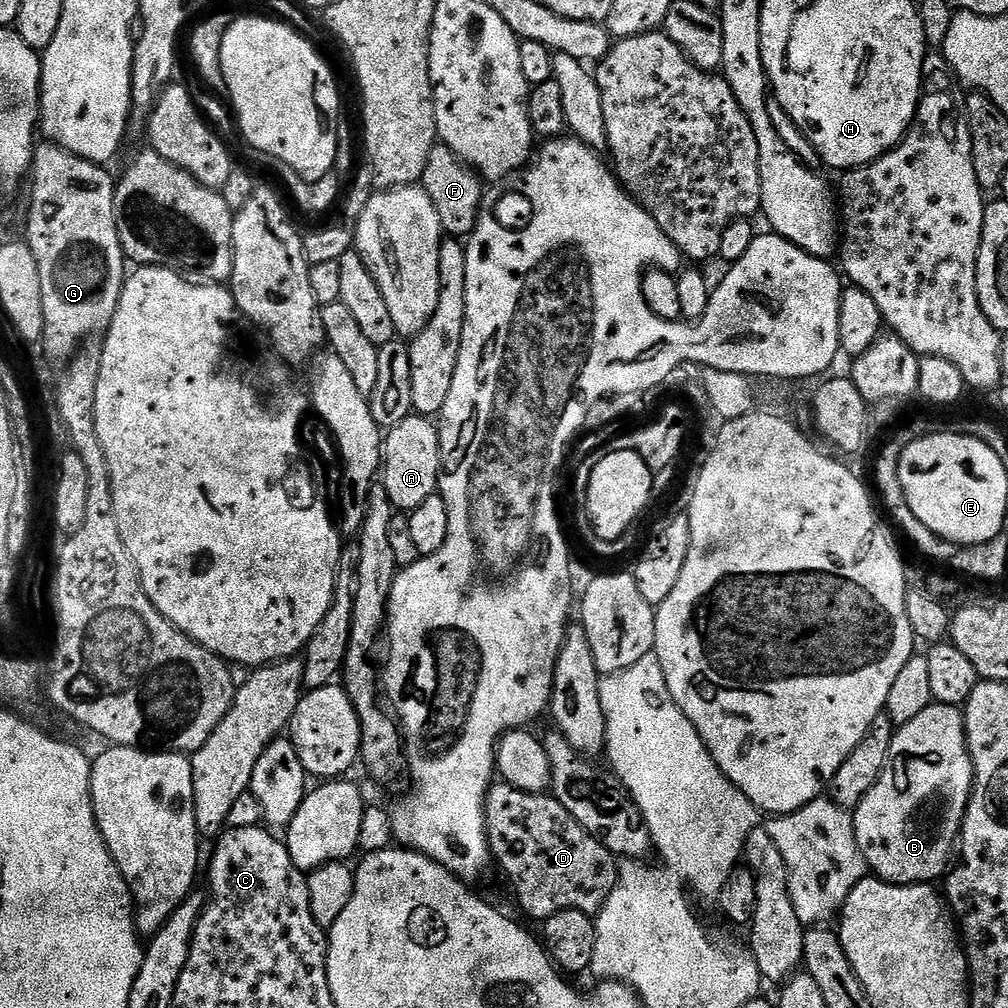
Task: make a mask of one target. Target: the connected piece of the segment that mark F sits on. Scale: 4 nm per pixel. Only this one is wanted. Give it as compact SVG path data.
M437 144L432 148L422 174L420 187L433 203L434 210L438 213L441 231L447 237L462 240L476 231L484 201L482 186L484 184L481 177L461 163L448 147Z

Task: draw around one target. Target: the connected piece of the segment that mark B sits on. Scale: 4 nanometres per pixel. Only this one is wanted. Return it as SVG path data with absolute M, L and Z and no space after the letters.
M932 703L918 718L895 729L882 778L854 810L856 837L864 863L889 884L927 884L949 871L974 786L974 766L964 733L964 713L954 704Z

